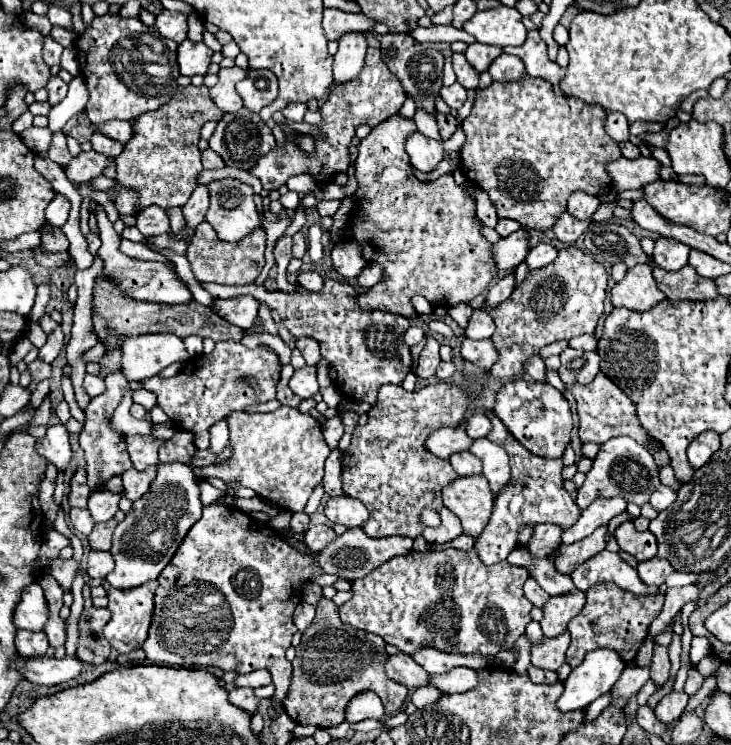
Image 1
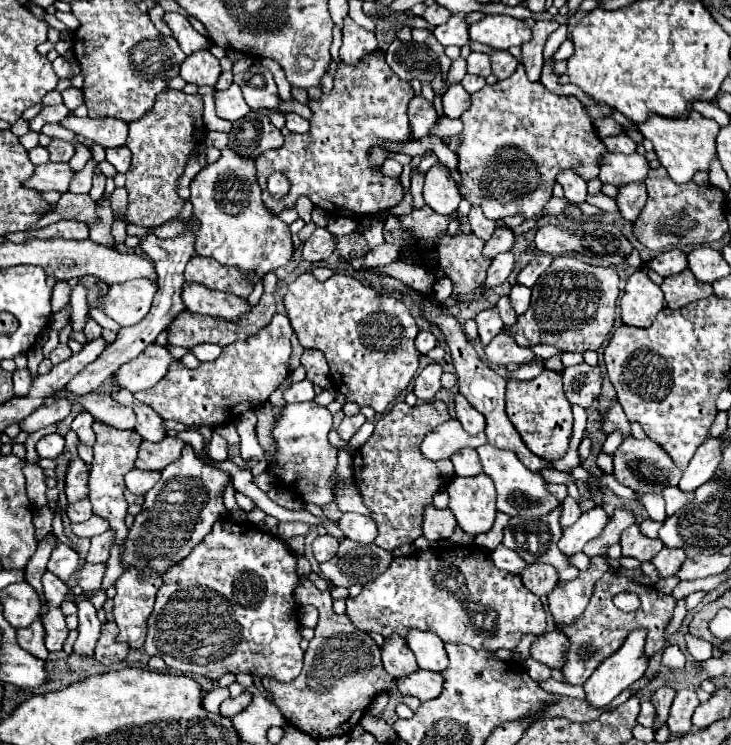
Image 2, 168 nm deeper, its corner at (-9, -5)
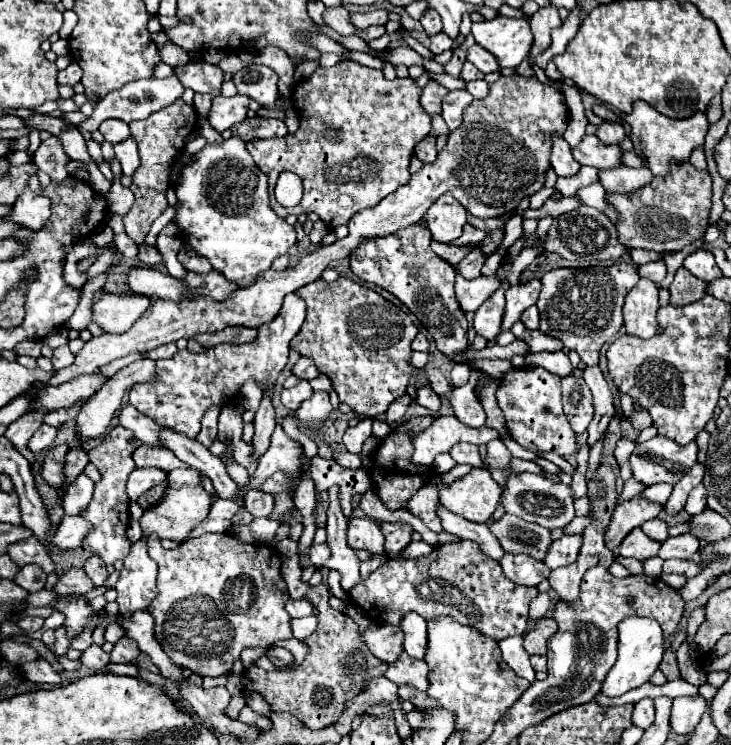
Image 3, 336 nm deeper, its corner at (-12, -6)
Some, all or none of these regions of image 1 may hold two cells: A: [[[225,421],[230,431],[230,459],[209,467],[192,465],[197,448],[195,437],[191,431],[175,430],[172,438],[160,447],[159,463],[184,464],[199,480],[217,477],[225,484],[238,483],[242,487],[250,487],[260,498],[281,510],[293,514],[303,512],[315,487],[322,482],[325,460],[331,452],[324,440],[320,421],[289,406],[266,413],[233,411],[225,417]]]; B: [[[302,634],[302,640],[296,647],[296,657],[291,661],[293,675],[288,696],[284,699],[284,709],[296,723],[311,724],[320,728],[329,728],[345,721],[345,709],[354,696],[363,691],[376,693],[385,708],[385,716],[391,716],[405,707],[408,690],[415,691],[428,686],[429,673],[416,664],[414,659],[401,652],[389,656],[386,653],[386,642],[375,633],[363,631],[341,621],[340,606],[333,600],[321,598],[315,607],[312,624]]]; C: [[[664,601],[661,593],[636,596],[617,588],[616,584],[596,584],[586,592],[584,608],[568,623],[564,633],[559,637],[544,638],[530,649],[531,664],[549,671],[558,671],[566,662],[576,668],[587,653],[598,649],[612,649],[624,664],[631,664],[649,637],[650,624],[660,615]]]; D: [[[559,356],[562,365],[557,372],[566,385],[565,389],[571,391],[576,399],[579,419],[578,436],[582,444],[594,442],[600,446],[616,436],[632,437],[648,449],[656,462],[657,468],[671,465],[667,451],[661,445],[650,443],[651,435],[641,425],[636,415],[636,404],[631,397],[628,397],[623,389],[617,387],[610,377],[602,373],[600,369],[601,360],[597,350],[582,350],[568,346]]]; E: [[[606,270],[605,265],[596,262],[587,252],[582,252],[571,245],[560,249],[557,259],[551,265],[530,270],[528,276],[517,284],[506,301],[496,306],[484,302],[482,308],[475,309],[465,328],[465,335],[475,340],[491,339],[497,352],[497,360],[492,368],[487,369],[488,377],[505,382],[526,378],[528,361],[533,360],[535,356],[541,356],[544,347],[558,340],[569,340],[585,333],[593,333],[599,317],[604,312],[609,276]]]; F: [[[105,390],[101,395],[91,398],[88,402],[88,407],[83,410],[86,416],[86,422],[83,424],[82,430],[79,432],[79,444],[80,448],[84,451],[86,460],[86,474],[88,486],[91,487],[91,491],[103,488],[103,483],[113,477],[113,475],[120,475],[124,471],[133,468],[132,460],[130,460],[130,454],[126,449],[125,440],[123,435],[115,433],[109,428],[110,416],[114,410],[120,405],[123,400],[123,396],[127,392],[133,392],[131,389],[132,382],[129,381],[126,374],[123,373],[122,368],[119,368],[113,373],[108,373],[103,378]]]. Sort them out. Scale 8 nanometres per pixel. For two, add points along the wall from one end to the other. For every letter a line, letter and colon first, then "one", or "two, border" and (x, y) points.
A: one
B: two, border (389, 656), (384, 665), (386, 675), (409, 689)
C: two, border (567, 629), (570, 636), (569, 644), (565, 650), (565, 659), (567, 661)
D: two, border (600, 370), (591, 381), (585, 384), (579, 382), (568, 382), (565, 384)
E: two, border (483, 307), (494, 324), (491, 338)
F: one

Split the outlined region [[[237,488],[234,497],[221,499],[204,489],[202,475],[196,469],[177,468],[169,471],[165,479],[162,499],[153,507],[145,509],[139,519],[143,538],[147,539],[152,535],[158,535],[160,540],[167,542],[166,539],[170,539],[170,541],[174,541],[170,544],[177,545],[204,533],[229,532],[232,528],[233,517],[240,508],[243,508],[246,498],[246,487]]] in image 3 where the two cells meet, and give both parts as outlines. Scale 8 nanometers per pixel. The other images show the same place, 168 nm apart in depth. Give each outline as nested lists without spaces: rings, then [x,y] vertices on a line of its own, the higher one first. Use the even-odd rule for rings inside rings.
[[[177,468],[169,471],[165,479],[165,489],[160,502],[144,510],[140,517],[140,525],[142,526],[142,536],[147,539],[152,535],[158,535],[160,540],[167,542],[170,539],[170,544],[177,545],[189,539],[189,535],[196,526],[204,522],[208,518],[209,511],[213,505],[213,500],[217,495],[210,493],[204,489],[202,485],[202,475],[199,471],[191,468]]]
[[[237,487],[234,497],[221,499],[217,497],[213,500],[213,505],[209,511],[208,518],[204,519],[200,526],[196,526],[189,535],[189,538],[199,537],[204,533],[227,533],[231,530],[232,521],[236,512],[243,508],[246,498],[246,487]]]

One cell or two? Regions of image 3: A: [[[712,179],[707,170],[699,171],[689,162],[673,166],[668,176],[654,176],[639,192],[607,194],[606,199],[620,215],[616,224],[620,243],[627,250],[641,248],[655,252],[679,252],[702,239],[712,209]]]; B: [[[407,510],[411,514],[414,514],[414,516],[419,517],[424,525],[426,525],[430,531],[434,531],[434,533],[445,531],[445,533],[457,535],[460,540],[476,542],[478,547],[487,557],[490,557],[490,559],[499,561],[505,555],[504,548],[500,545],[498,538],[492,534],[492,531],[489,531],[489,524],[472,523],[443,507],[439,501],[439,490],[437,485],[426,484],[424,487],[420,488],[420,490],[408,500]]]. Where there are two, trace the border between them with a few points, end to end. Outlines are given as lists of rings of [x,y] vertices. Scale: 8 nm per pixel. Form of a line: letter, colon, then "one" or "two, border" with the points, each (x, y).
A: one
B: two, border (441, 504), (438, 507), (438, 515), (444, 530)

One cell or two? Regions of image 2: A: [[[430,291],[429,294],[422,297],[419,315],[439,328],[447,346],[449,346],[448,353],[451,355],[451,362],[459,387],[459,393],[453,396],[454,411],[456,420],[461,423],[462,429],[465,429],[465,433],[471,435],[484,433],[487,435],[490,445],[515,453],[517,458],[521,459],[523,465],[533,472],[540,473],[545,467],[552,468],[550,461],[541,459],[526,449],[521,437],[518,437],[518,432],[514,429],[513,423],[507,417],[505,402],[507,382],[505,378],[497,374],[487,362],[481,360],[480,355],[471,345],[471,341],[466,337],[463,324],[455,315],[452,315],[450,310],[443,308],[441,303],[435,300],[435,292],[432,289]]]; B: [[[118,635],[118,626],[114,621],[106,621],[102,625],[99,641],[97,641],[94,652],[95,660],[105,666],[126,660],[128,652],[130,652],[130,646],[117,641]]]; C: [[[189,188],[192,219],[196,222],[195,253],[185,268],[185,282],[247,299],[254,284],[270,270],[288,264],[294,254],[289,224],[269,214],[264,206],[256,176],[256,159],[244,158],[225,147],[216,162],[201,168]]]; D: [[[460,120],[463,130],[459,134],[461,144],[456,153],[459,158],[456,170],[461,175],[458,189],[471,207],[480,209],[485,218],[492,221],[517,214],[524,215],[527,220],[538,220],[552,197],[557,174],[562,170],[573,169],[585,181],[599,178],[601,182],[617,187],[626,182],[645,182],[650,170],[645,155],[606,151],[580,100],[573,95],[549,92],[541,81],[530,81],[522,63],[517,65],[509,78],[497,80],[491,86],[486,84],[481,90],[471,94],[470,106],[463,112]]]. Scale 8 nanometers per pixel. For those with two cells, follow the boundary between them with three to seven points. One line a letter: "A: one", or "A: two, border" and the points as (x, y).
A: two, border (459, 393), (484, 418), (484, 432)
B: one
C: two, border (195, 253), (204, 257), (211, 257), (223, 265), (235, 268), (253, 285)
D: two, border (605, 150), (597, 159), (598, 177)

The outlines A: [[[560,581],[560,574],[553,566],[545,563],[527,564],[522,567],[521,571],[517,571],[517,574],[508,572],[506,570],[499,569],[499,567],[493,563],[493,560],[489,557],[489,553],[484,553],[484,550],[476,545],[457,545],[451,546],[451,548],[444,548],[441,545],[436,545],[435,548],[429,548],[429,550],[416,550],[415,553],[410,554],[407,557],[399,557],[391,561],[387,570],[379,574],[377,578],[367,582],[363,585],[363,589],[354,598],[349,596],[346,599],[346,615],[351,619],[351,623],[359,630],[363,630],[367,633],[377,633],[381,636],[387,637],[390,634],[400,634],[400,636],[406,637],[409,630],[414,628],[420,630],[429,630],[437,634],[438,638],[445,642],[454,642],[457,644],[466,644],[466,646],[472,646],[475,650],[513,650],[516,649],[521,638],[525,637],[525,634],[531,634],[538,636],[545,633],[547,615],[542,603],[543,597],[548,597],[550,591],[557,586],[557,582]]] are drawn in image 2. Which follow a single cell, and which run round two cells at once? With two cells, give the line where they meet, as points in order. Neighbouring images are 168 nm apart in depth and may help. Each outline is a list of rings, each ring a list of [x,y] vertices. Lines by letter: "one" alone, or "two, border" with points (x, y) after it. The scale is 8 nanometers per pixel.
A: two, border (517, 574), (522, 584), (541, 598)

